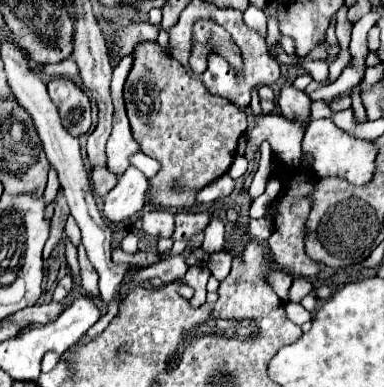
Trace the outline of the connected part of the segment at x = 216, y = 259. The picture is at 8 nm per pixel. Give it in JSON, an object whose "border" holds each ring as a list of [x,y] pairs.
{"border":[[[219,251],[219,253],[213,253],[211,255],[211,259],[209,259],[209,269],[211,269],[211,273],[219,279],[219,281],[223,281],[227,275],[229,275],[229,271],[231,271],[231,253],[227,253],[227,251]]]}

